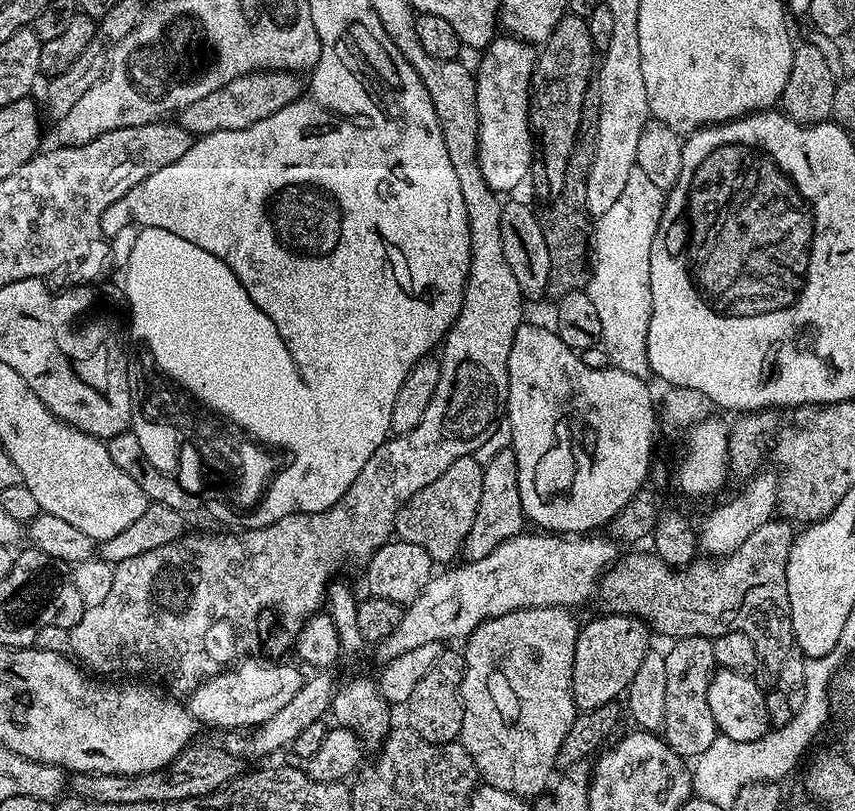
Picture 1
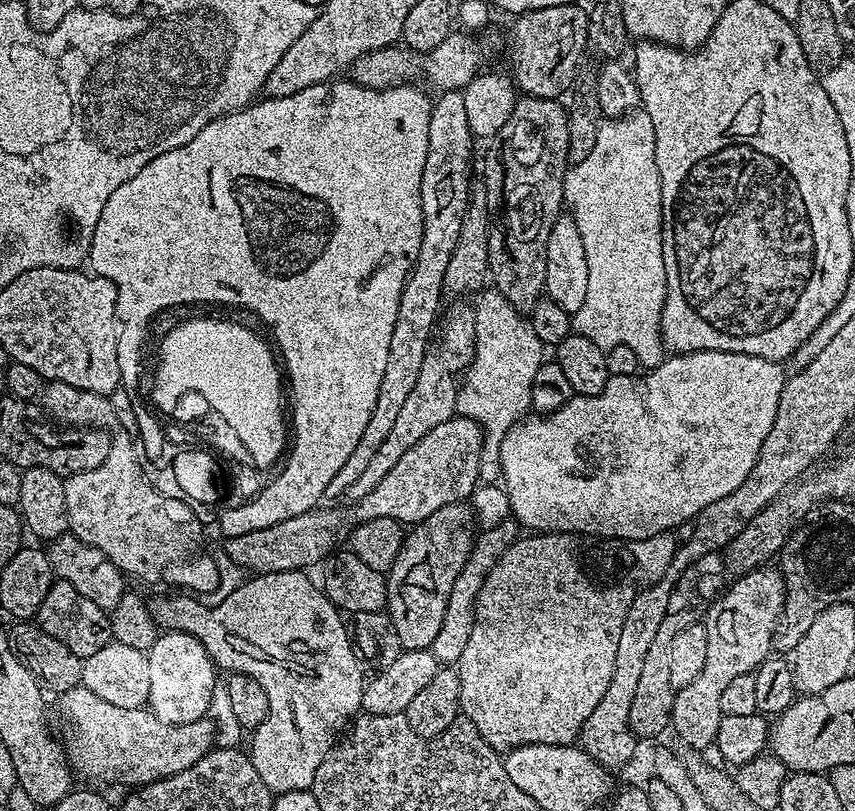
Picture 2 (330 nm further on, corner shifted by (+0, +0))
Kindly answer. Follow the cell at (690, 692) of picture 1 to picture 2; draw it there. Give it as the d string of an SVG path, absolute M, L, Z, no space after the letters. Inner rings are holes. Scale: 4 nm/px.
M765 566L763 568L755 568L752 572L748 572L745 576L737 576L731 581L733 584L729 586L728 593L725 594L721 600L716 600L706 612L706 619L703 621L704 629L706 630L706 666L702 666L702 674L698 674L698 678L694 678L694 682L690 682L690 686L679 689L674 698L674 710L672 711L672 722L670 725L671 731L676 731L676 736L684 744L689 744L692 750L703 750L713 747L716 743L716 735L718 734L720 720L723 719L724 711L720 709L722 706L722 694L726 690L726 686L733 678L739 678L740 675L747 672L755 673L758 665L763 660L769 659L774 652L774 641L776 639L776 633L778 631L778 625L780 622L780 615L784 612L784 578L780 575L779 571L775 567Z

